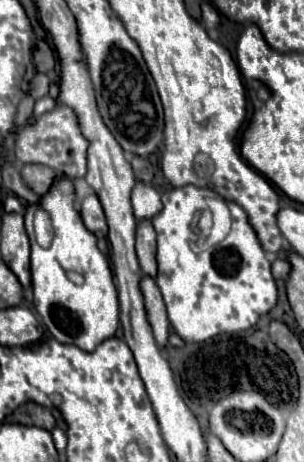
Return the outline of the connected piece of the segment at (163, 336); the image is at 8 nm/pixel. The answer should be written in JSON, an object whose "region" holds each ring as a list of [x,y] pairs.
{"region":[[[143,276],[141,290],[143,290],[143,296],[145,296],[145,308],[147,308],[149,324],[153,328],[157,346],[165,352],[167,350],[167,342],[169,342],[169,318],[167,318],[163,296],[161,296],[155,280],[149,278],[149,276]]]}

